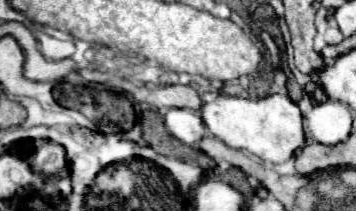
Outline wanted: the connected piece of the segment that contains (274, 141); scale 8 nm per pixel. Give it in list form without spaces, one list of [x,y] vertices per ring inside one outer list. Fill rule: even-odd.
[[[270,94],[266,98],[228,98],[218,96],[212,102],[202,104],[202,120],[224,144],[230,148],[244,148],[264,162],[282,164],[294,156],[304,144],[304,128],[300,108],[282,94]]]

